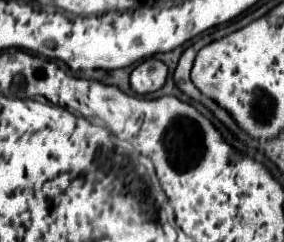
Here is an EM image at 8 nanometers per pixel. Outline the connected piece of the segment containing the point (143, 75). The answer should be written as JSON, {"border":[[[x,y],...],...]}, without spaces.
{"border":[[[144,59],[140,61],[132,75],[130,75],[130,85],[136,93],[154,93],[158,91],[168,77],[168,67],[160,59]]]}

